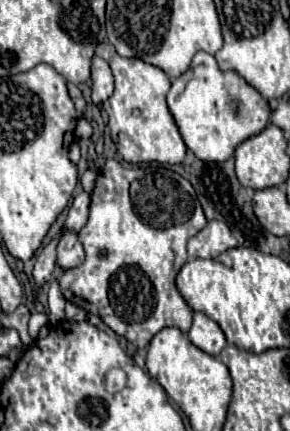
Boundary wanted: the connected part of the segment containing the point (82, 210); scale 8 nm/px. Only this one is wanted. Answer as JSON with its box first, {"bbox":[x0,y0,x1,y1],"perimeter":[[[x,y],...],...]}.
{"bbox":[65,193,89,231],"perimeter":[[[79,193],[71,207],[69,207],[69,215],[65,221],[65,229],[73,229],[79,231],[85,223],[87,223],[87,215],[89,215],[89,193]]]}

